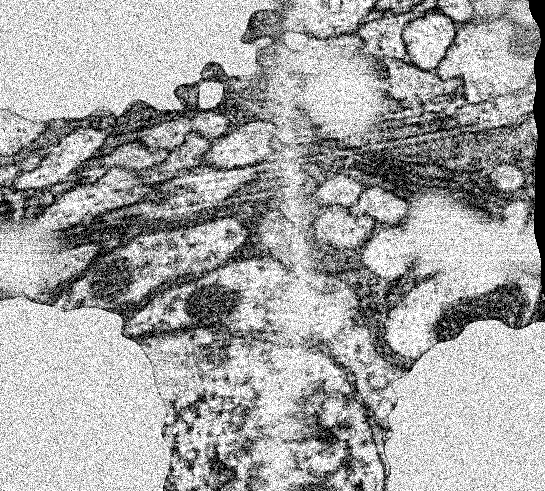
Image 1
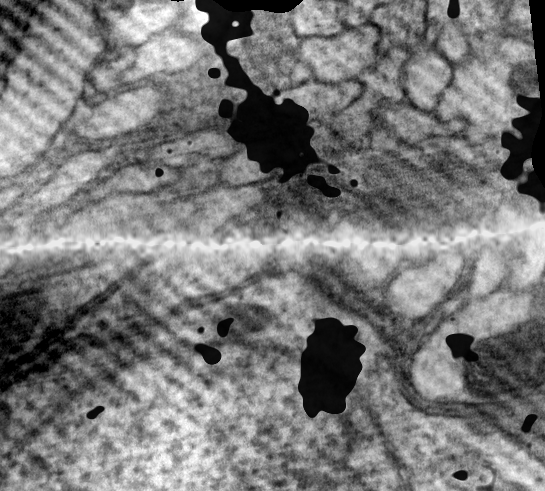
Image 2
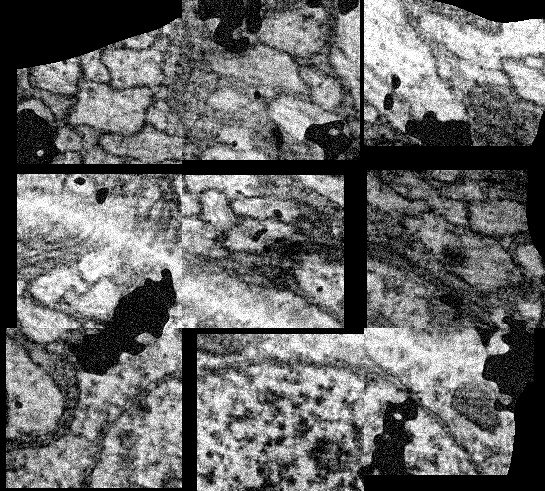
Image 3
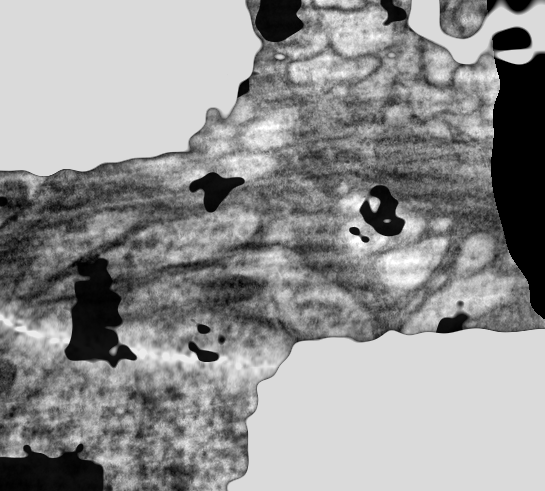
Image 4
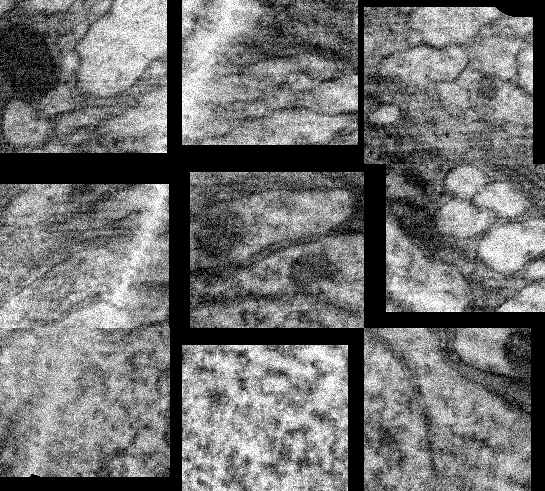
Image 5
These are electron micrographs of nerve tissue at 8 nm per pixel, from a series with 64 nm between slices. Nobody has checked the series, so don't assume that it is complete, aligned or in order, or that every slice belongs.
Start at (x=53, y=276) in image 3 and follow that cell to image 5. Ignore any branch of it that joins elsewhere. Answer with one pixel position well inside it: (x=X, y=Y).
(x=503, y=202)

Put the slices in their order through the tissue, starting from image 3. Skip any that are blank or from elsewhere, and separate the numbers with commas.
3, 4, 2, 1, 5

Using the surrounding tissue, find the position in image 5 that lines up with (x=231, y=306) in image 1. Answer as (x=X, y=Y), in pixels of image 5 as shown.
(x=333, y=277)

